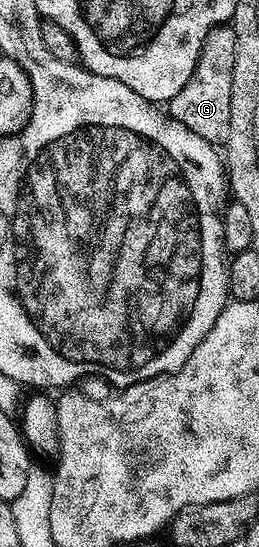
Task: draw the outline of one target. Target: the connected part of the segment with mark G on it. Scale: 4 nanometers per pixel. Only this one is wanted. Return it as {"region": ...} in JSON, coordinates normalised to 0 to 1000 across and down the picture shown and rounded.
{"region":[[[888,42],[826,46],[792,64],[792,79],[768,95],[761,119],[745,122],[745,137],[730,137],[730,152],[668,174],[660,185],[641,186],[637,199],[656,214],[683,218],[683,225],[714,225],[745,247],[776,247],[811,265],[846,269],[884,254],[884,172],[900,161],[900,91],[915,80],[915,64]]]}

